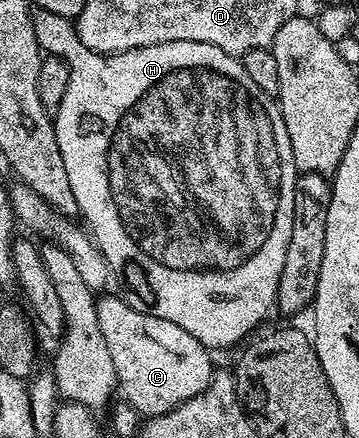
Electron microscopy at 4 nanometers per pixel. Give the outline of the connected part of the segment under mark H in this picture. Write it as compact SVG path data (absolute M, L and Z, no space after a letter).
M69 36L64 42L64 47L58 50L58 54L70 68L70 84L66 84L66 96L62 96L62 104L54 116L58 148L62 152L62 161L66 163L66 176L70 176L70 189L74 191L74 200L78 200L79 217L88 233L92 235L92 239L96 241L96 247L102 252L115 281L116 278L120 281L121 288L119 287L119 289L122 291L124 301L130 304L130 308L134 308L138 312L158 316L162 320L170 320L170 324L178 324L178 328L186 328L186 332L190 332L190 336L194 336L194 340L198 340L208 347L209 351L224 352L230 348L227 346L232 346L235 342L243 343L249 337L247 334L267 316L268 309L278 302L282 285L282 263L286 261L286 244L290 244L290 224L294 224L294 184L298 177L298 171L294 164L294 152L290 148L290 136L286 132L286 124L282 120L279 101L273 95L262 92L262 88L258 88L258 84L254 84L254 80L250 80L250 72L246 72L243 61L239 57L222 52L222 48L214 48L214 44L178 40L177 42L134 48L121 54L99 54L86 48L86 44L82 44L80 38Z

